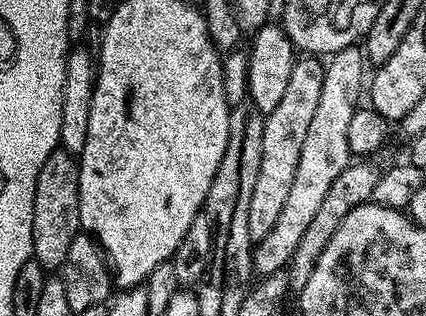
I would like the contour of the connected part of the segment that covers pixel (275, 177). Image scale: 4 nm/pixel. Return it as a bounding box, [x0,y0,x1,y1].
[249,54,324,241]

